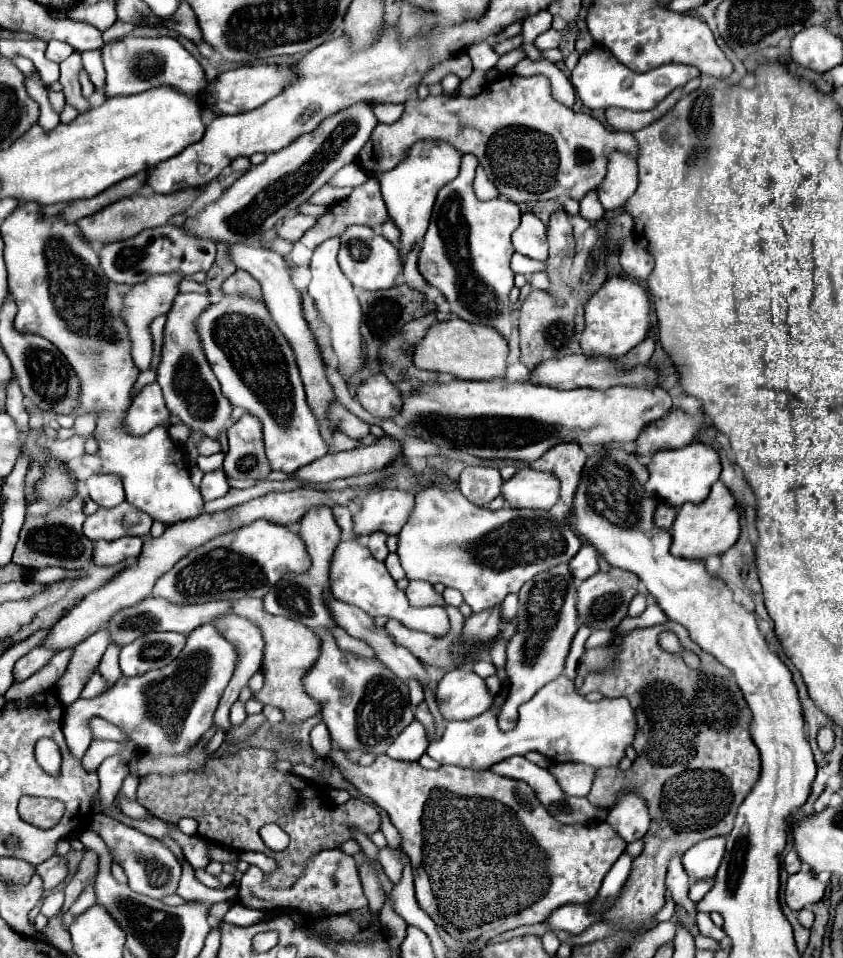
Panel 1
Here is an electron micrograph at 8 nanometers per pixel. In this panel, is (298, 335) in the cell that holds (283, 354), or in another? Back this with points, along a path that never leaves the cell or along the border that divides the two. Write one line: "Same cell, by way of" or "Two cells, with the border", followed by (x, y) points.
Two cells, with the border (264, 302), (273, 321), (281, 330), (281, 333), (289, 340), (295, 352), (296, 362), (306, 393), (306, 400), (310, 408)

